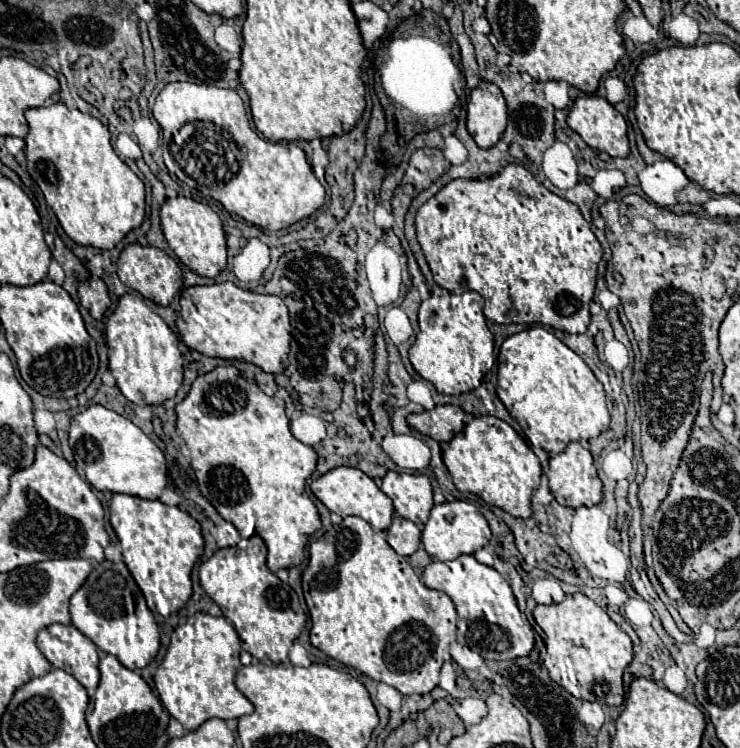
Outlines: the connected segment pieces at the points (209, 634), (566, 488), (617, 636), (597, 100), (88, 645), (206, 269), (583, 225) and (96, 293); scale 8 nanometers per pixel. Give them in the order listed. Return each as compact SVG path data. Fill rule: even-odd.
M196 613L172 633L166 657L154 673L154 685L158 689L160 701L168 709L168 713L174 719L178 719L184 725L184 729L194 731L204 721L208 721L212 717L238 719L238 717L254 711L254 705L234 685L234 675L240 667L242 667L242 663L240 663L240 639L238 639L238 633L234 631L234 627L224 617L212 617L208 613Z
M570 443L564 453L550 457L548 481L550 481L550 491L556 497L556 501L560 505L566 505L566 507L572 507L572 509L582 507L582 505L592 507L592 505L598 505L604 499L602 481L598 479L594 459L592 459L590 451L584 449L580 443Z
M572 593L566 595L562 603L556 605L536 605L534 621L542 627L546 633L544 643L547 653L544 665L550 673L550 677L568 693L572 693L576 699L582 701L598 701L602 705L622 705L624 701L624 687L622 687L622 673L626 665L632 661L632 641L630 637L604 613L602 607L598 607L592 599L588 599L584 593Z
M582 95L574 99L574 105L566 121L568 121L568 127L576 131L594 151L604 151L610 157L628 157L630 147L628 147L628 137L626 137L626 121L604 97Z
M48 625L38 633L38 649L58 669L72 675L86 689L96 689L98 649L74 625Z
M186 197L166 199L160 209L160 223L170 249L190 271L202 277L216 277L226 267L226 235L222 221L208 205Z
M510 163L486 181L450 181L418 209L416 235L434 281L450 293L480 293L486 301L486 319L494 323L540 323L572 335L586 331L590 323L588 303L594 297L602 245L592 233L590 223L582 217L578 205L548 191L526 167Z
M90 277L88 281L84 281L78 287L78 297L80 297L82 307L88 309L94 319L102 319L110 305L108 287L100 277Z

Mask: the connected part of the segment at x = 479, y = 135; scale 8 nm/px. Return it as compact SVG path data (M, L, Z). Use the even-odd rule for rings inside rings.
M480 83L468 101L468 133L480 149L494 147L506 129L506 101L492 83Z

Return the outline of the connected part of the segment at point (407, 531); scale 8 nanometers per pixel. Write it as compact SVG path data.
M394 515L394 521L386 533L390 547L402 557L412 555L420 545L420 529L400 515Z

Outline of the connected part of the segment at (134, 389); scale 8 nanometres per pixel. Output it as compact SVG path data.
M122 295L106 323L110 371L122 395L136 405L160 405L182 385L182 353L176 333L136 295Z

